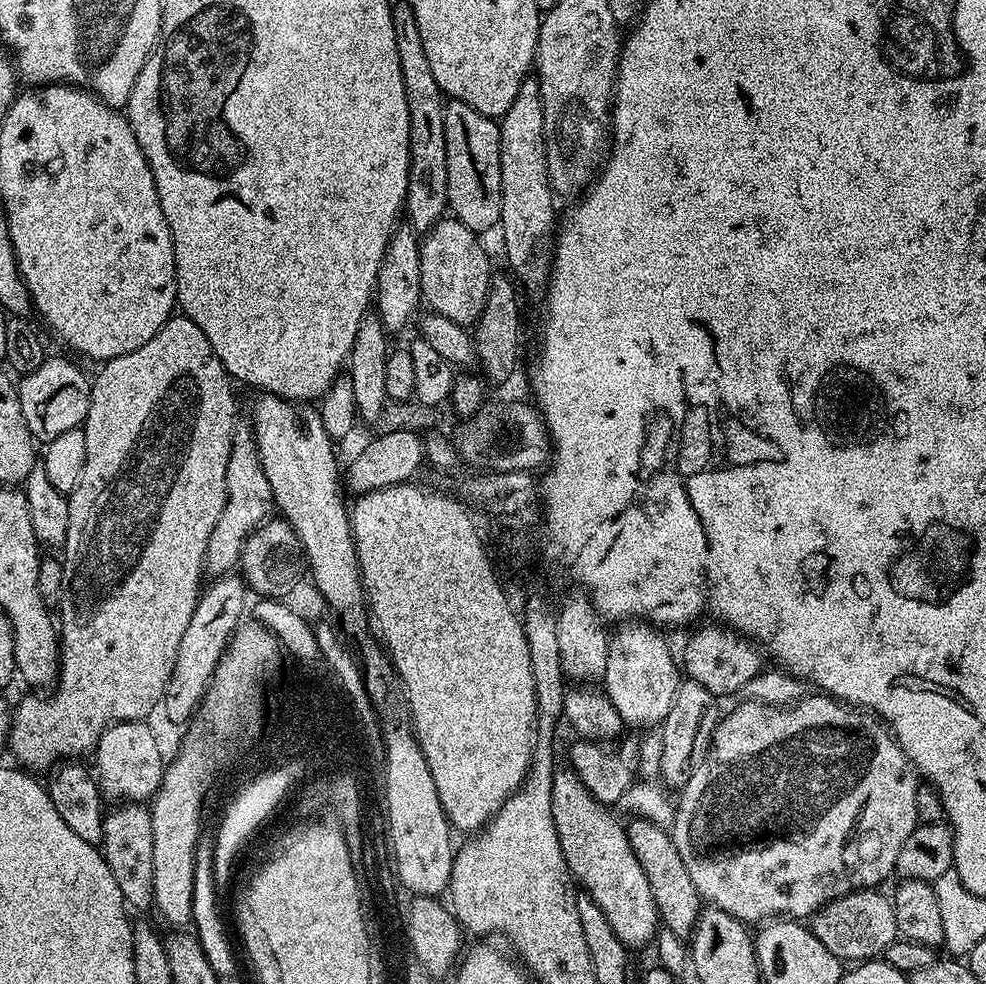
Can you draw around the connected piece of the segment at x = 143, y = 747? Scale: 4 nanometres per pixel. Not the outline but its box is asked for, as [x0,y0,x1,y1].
[94,720,166,803]

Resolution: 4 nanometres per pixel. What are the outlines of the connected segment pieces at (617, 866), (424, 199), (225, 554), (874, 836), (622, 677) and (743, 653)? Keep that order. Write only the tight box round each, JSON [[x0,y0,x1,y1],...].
[[552,767,661,950],[392,2,448,234],[204,423,273,578],[670,694,918,926],[602,622,682,728],[682,622,762,698]]

